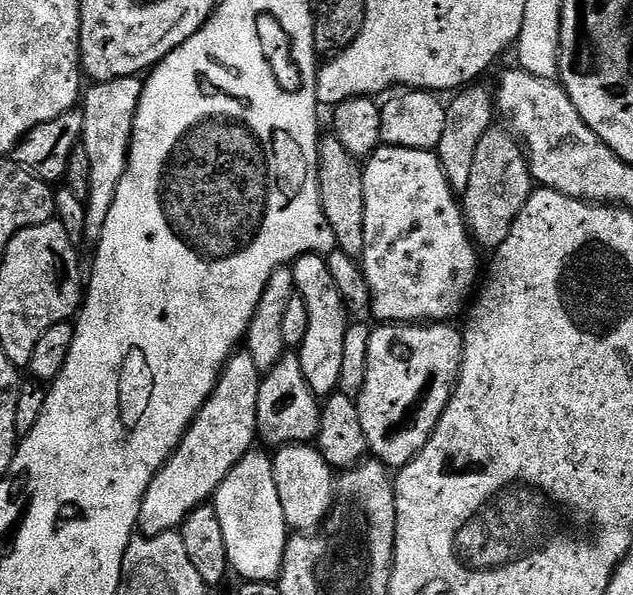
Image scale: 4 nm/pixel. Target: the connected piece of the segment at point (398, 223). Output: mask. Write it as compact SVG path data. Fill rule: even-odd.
M381 146L376 149L373 156L367 157L363 161L362 167L364 169L362 190L366 190L366 246L362 257L362 267L366 274L366 282L370 282L370 294L372 295L371 315L373 317L377 316L377 321L390 324L455 321L457 319L455 316L460 311L463 313L469 307L470 301L477 291L478 281L482 276L482 264L480 268L479 256L481 253L478 251L478 245L472 239L472 234L468 230L468 221L464 218L464 210L461 201L458 199L458 194L452 189L446 174L442 170L442 162L439 156L436 155L435 151L427 152L426 150Z

